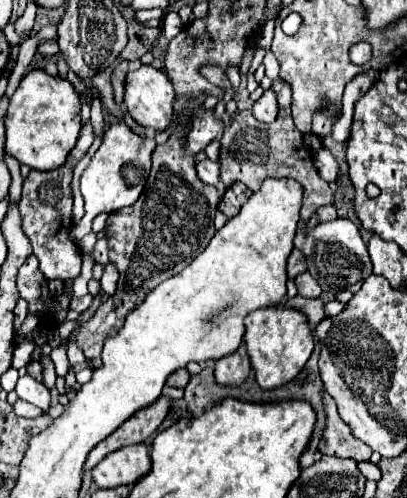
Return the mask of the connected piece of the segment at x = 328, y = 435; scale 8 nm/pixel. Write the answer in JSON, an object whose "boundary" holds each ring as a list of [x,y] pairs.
{"boundary":[[[324,391],[324,407],[328,413],[328,421],[326,421],[326,431],[324,437],[320,441],[320,453],[322,455],[334,455],[334,457],[344,457],[344,459],[354,459],[354,461],[368,461],[372,451],[368,445],[364,445],[362,441],[354,439],[354,435],[350,433],[350,427],[344,425],[344,421],[340,419],[338,411],[336,411],[336,403],[332,401],[332,397]]]}

